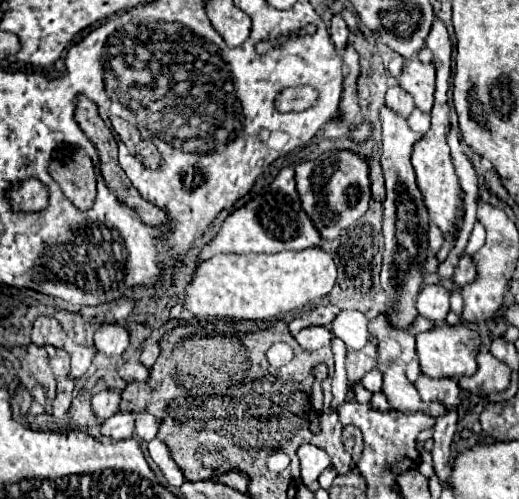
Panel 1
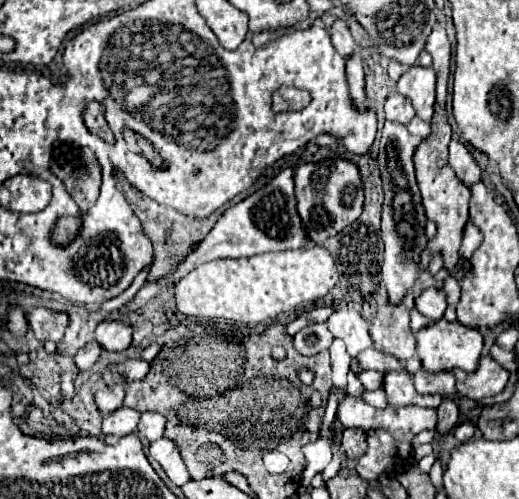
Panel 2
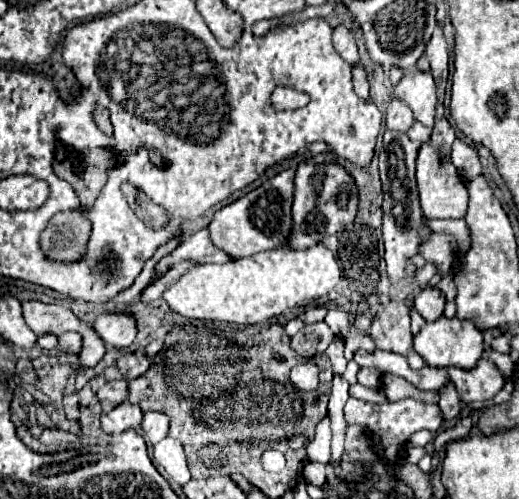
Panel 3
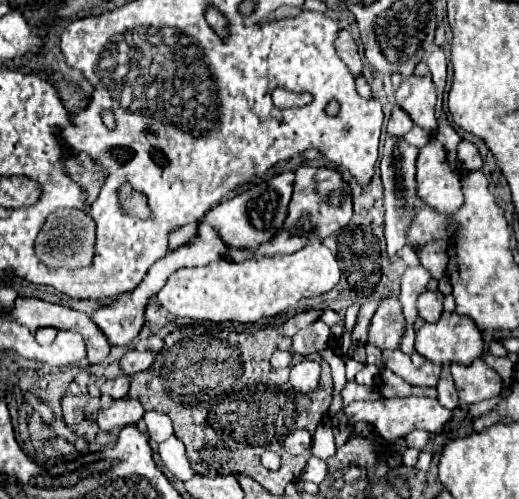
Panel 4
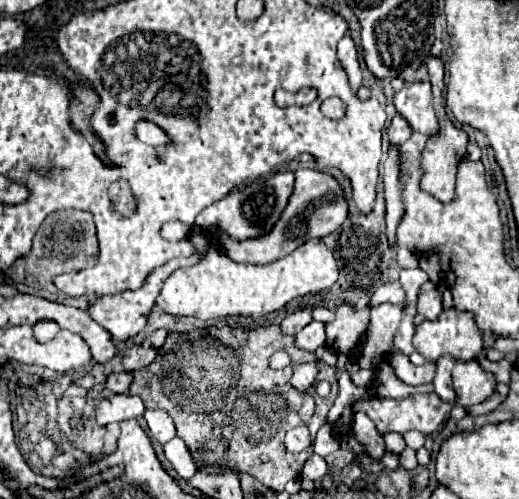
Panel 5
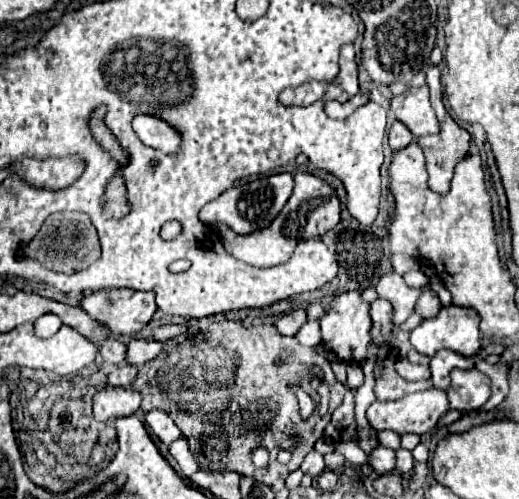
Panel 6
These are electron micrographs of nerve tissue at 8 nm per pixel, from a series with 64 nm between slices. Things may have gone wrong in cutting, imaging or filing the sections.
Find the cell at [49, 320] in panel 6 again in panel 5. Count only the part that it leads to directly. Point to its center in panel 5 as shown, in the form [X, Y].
[45, 332]

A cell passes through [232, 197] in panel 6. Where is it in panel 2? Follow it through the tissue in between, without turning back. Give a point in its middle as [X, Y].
[268, 222]

